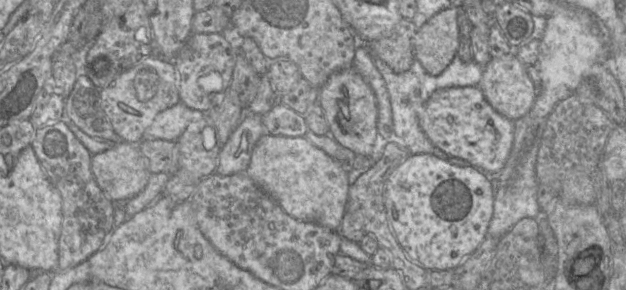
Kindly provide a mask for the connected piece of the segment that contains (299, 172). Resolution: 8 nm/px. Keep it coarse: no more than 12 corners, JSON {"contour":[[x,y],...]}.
{"contour":[[264,133],[245,173],[291,217],[339,232],[350,173]]}

